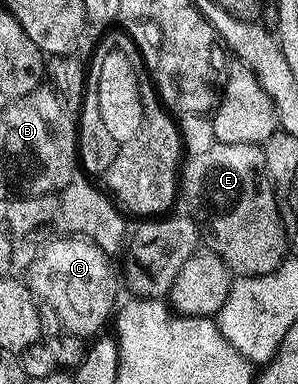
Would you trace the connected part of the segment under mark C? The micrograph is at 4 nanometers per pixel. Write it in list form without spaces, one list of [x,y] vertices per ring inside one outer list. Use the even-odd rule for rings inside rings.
[[[59,236],[48,241],[40,249],[25,274],[25,281],[31,288],[31,293],[42,305],[53,308],[58,325],[68,334],[75,334],[78,338],[91,340],[100,333],[103,325],[110,323],[115,302],[115,278],[117,282],[117,270],[111,267],[108,251],[102,250],[96,242],[82,236]]]

